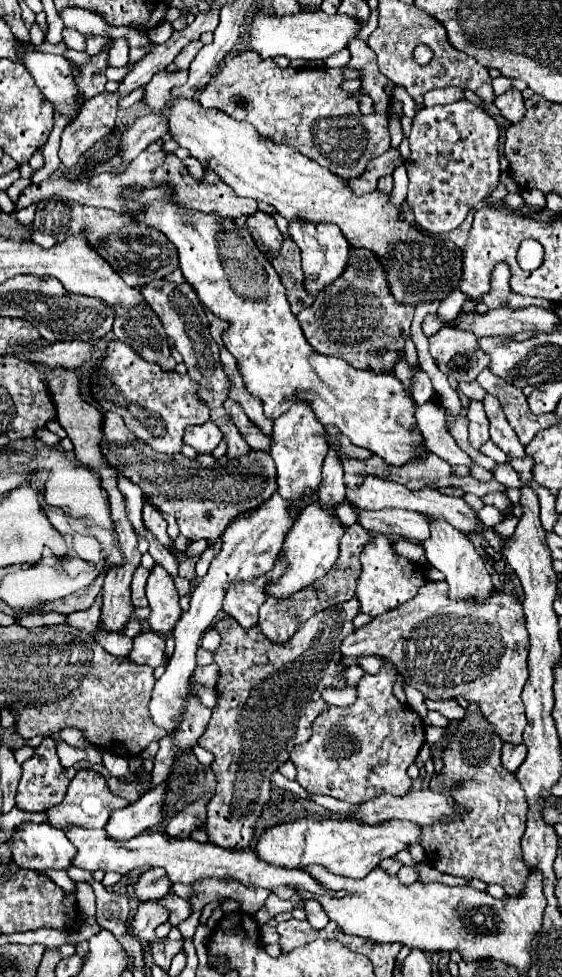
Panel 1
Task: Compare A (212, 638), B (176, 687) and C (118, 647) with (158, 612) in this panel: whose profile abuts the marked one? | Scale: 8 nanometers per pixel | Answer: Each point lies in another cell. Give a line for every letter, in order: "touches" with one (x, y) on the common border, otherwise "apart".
A: apart
B: touches (177, 621)
C: apart

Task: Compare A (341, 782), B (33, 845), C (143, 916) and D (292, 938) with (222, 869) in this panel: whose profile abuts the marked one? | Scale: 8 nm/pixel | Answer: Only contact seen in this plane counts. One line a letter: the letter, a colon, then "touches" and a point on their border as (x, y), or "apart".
A: apart
B: touches (72, 844)
C: apart
D: apart

